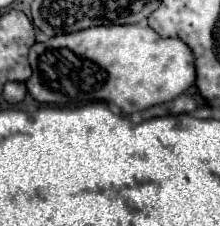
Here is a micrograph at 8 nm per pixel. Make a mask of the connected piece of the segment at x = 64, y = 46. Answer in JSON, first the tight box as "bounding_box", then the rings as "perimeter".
{"bounding_box":[26,25,196,113],"perimeter":[[[102,25],[84,31],[56,35],[46,43],[36,43],[28,53],[32,77],[26,81],[28,93],[40,103],[54,103],[58,107],[82,107],[104,101],[116,103],[124,113],[144,111],[152,105],[172,101],[184,93],[196,79],[194,55],[178,37],[160,37],[154,29],[142,25]]]}

